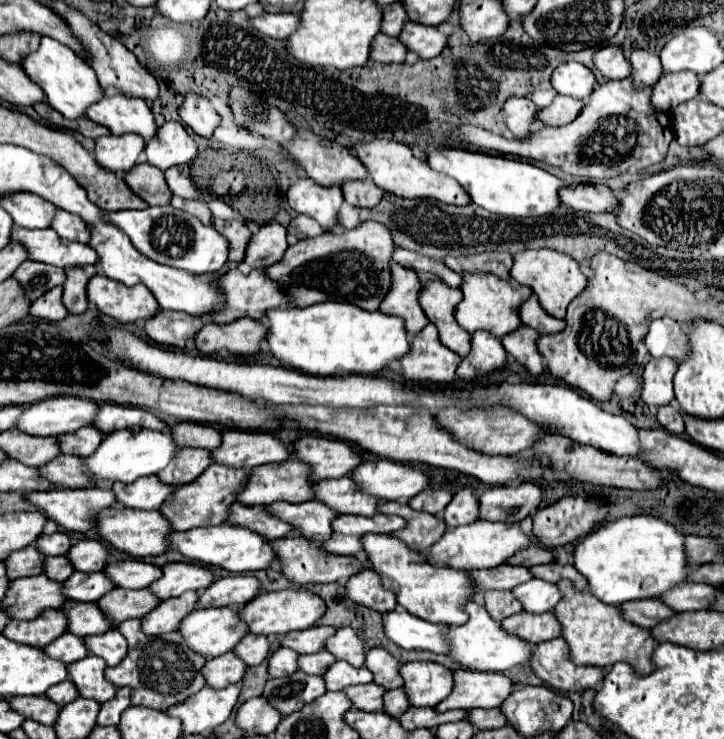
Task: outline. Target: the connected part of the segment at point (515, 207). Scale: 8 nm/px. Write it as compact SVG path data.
M429 149L427 157L431 169L441 171L449 177L453 177L473 199L475 205L497 213L505 217L543 217L553 213L559 205L559 189L563 189L563 181L545 169L539 169L525 161L505 159L505 157L493 157L493 155L481 155L471 153L463 149Z

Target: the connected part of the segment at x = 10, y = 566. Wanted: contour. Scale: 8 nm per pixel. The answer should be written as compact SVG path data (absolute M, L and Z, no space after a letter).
M29 545L27 549L19 549L19 553L11 553L11 557L5 559L7 565L7 577L19 579L27 575L39 575L43 573L43 555L37 551L37 545Z

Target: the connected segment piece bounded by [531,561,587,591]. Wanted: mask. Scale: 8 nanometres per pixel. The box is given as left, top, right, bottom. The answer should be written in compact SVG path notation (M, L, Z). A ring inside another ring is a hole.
M547 563L547 565L535 565L531 567L531 575L535 579L543 579L547 583L557 583L559 579L569 579L577 591L587 591L587 581L581 577L571 563L561 565L561 563Z

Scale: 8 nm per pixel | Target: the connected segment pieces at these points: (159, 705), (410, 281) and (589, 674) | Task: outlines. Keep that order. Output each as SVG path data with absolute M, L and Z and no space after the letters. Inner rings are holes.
M127 619L119 625L119 633L127 639L127 655L119 665L107 667L105 675L107 681L111 681L115 687L131 689L131 705L165 711L167 707L185 701L187 697L205 687L201 667L207 659L187 649L183 637L177 631L159 637L149 637L141 631L139 619Z
M391 263L391 273L393 273L393 285L389 289L391 293L387 293L379 311L403 317L409 337L415 337L415 333L419 333L429 323L417 299L423 289L423 283L419 281L417 273L397 263Z
M557 637L547 643L533 645L533 653L529 661L531 671L561 693L599 687L605 677L605 669L581 667L571 663L569 647L563 641L565 641L563 637Z

